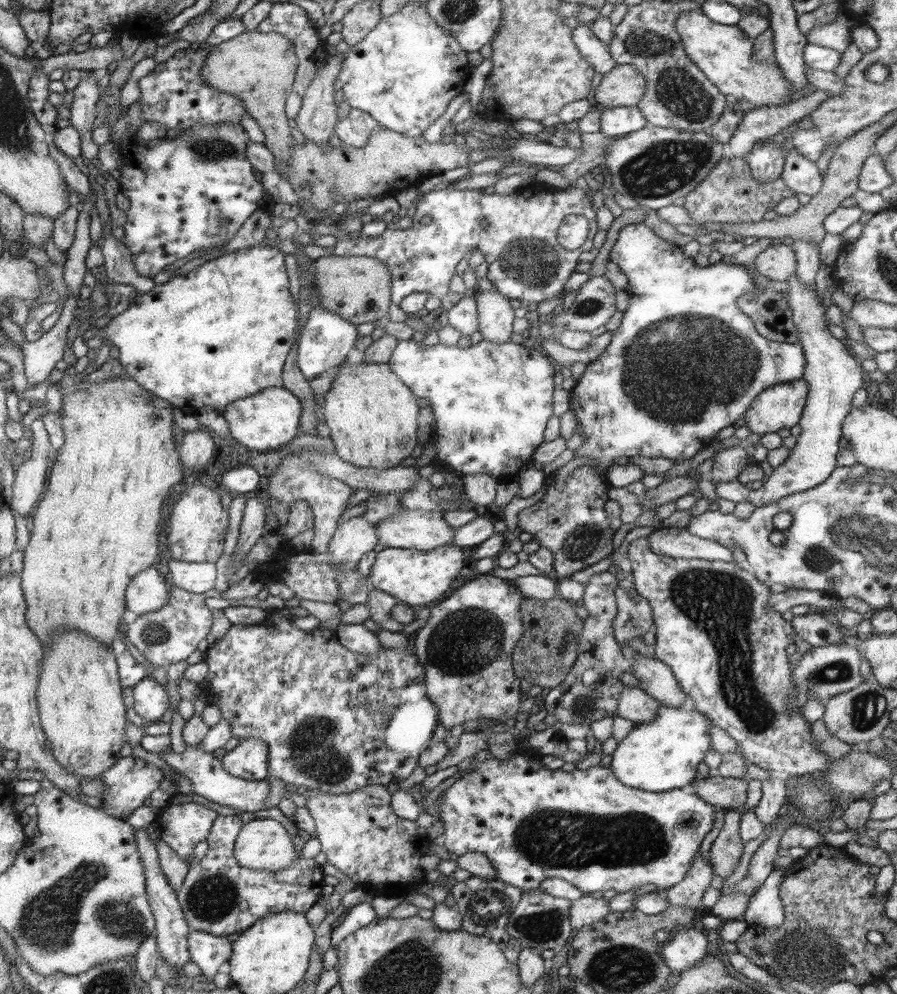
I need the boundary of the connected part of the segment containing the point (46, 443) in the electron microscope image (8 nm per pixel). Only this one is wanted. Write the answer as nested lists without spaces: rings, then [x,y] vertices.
[[[42,417],[35,420],[30,429],[33,439],[33,445],[30,448],[32,456],[14,467],[11,492],[12,508],[27,519],[30,519],[36,503],[46,488],[46,479],[52,465],[50,455],[57,453],[50,444],[49,434],[44,428]]]

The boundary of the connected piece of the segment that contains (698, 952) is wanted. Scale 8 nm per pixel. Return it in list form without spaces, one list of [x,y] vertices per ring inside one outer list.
[[[694,924],[672,932],[666,944],[660,947],[668,968],[680,974],[707,957],[708,940]]]

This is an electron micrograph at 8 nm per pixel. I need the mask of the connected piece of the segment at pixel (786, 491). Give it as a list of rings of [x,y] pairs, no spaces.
[[[795,274],[786,280],[786,282],[789,284],[788,298],[791,309],[793,310],[793,322],[797,326],[797,332],[799,334],[798,344],[804,349],[806,361],[803,378],[808,384],[808,397],[804,412],[802,412],[801,420],[799,421],[799,425],[802,427],[802,433],[796,439],[796,447],[792,449],[787,460],[773,470],[768,481],[764,482],[762,487],[756,490],[748,489],[745,484],[737,480],[714,483],[718,498],[732,500],[736,504],[738,502],[750,502],[750,504],[754,504],[755,508],[768,506],[768,504],[778,502],[778,499],[784,498],[785,496],[813,489],[815,486],[822,484],[832,474],[832,471],[837,467],[836,456],[838,456],[838,452],[841,450],[840,439],[842,438],[844,418],[848,416],[853,408],[852,399],[854,393],[860,390],[864,384],[864,370],[861,362],[852,353],[845,340],[836,339],[826,328],[827,319],[825,312],[828,307],[828,302],[818,303],[815,293],[816,285],[809,286],[809,284],[801,282]]]

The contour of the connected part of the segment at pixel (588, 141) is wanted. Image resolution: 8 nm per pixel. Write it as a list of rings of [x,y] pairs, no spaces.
[[[602,131],[593,133],[581,133],[583,145],[581,153],[566,166],[562,166],[560,174],[566,178],[566,182],[576,182],[588,171],[594,171],[596,166],[605,162],[605,150],[607,144],[613,139],[607,137]]]

